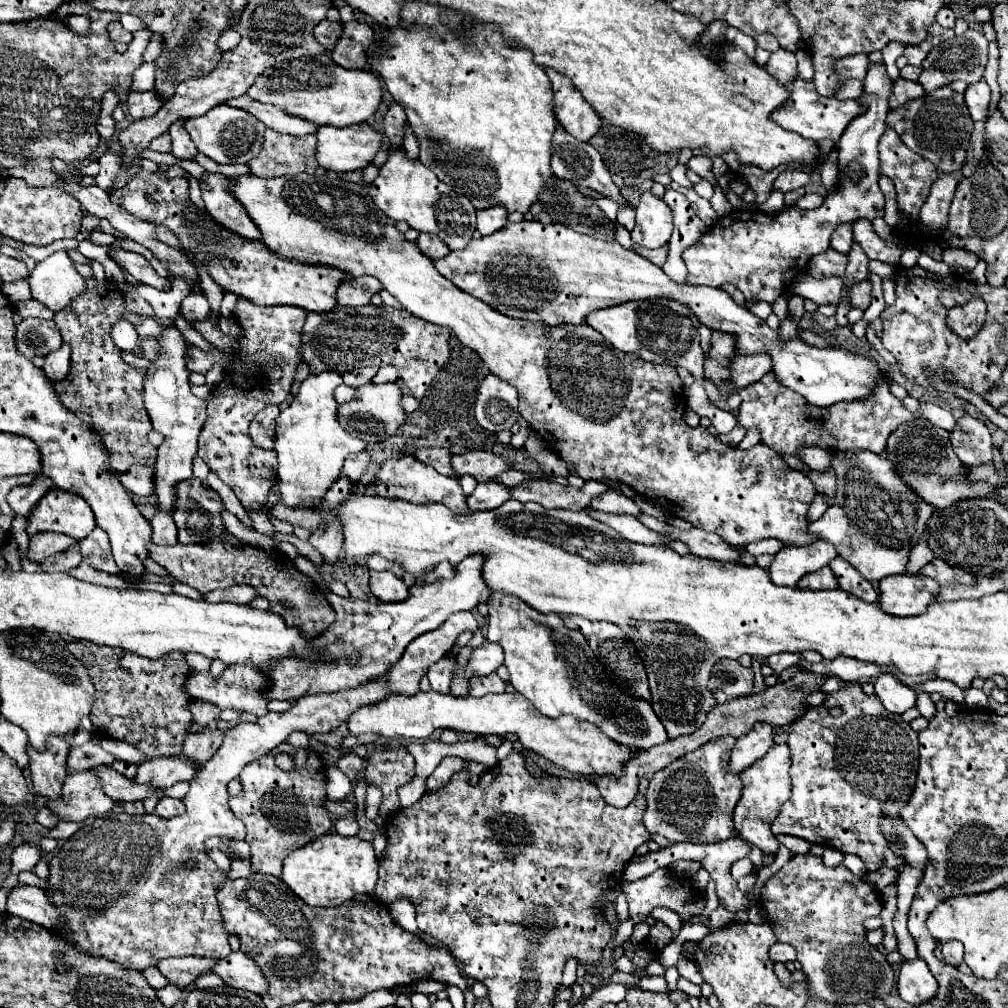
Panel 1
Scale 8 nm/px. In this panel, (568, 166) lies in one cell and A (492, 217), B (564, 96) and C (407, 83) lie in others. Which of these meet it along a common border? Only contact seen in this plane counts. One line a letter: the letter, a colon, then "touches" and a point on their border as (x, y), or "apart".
A: apart
B: touches (571, 135)
C: touches (550, 153)

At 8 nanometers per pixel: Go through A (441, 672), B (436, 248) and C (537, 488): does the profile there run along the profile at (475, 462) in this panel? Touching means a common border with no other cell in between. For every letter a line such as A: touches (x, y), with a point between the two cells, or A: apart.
A: apart
B: apart
C: apart

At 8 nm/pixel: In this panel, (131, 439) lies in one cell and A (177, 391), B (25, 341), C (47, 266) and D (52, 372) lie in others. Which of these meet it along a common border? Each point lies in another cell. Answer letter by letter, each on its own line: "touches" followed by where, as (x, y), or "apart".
A: touches (143, 401)
B: touches (58, 329)
C: touches (74, 297)
D: touches (69, 361)

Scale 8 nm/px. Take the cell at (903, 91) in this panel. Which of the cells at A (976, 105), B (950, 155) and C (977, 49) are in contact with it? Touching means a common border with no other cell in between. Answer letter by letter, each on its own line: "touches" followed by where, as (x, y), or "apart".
A: apart
B: touches (912, 98)
C: touches (921, 86)

